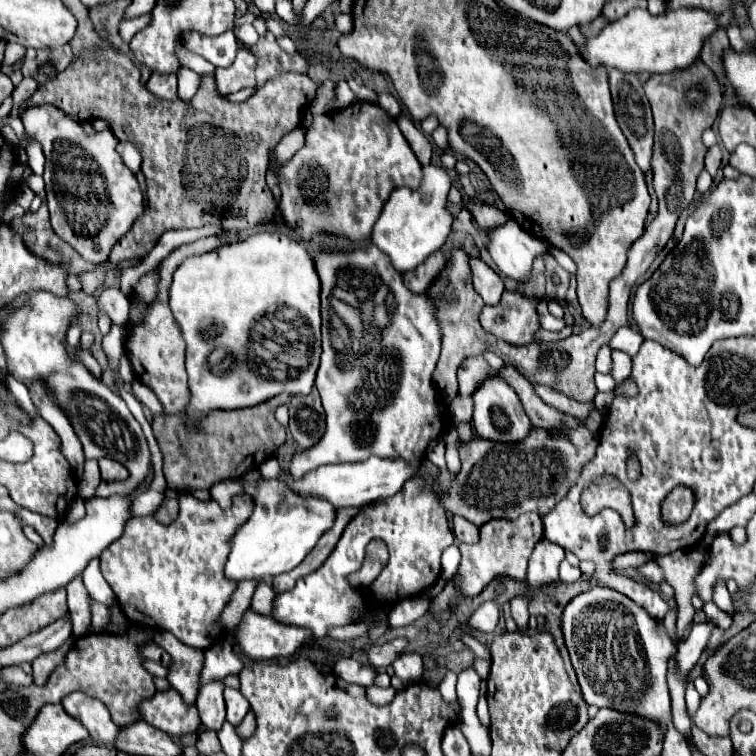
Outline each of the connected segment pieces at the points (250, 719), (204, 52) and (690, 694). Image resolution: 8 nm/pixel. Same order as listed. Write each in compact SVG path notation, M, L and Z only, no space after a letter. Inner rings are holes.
M247 713L245 715L245 719L241 721L241 725L237 725L237 733L241 735L241 737L249 737L249 735L253 735L253 727L257 727L257 721L255 721L255 713Z
M227 31L227 33L217 35L217 37L205 37L199 33L193 33L193 35L189 33L185 37L183 45L191 53L205 57L215 67L229 67L235 59L235 53L237 53L237 41L235 41L233 31Z
M687 681L687 695L685 695L685 699L687 699L687 709L689 709L691 713L695 713L695 709L699 707L701 697L699 697L699 693L695 691L695 687L691 685L691 681Z

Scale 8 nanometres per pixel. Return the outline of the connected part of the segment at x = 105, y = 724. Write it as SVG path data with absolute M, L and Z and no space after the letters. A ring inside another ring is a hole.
M71 693L61 701L61 705L69 715L73 715L73 719L83 723L95 743L113 745L119 727L111 721L107 707L99 699L85 693Z

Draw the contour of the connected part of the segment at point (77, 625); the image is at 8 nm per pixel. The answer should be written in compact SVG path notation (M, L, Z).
M77 575L77 579L73 579L73 583L67 587L67 605L71 611L75 635L81 637L91 623L91 597L83 585L81 575Z

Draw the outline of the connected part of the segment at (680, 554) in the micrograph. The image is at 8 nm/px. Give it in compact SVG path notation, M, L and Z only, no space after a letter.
M683 548L667 553L667 555L655 555L655 561L665 573L667 583L675 589L675 599L679 605L677 613L677 637L683 639L685 629L693 623L693 605L691 597L695 593L693 579L701 571L705 559L705 548Z

